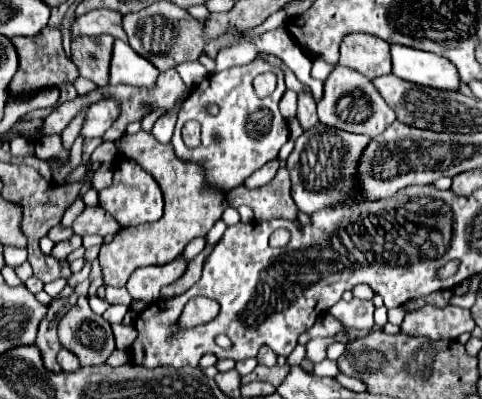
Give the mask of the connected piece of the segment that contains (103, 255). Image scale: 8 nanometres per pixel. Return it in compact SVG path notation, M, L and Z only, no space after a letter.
M138 132L136 136L130 134L122 136L120 142L116 142L116 146L122 156L132 158L142 166L142 170L152 174L164 194L164 216L160 220L122 228L112 238L112 242L102 244L100 248L98 260L102 266L104 282L108 286L120 288L128 282L130 274L136 268L152 266L152 264L168 264L174 258L178 258L178 254L184 250L184 246L190 240L206 236L208 230L220 220L228 202L224 194L202 188L204 184L202 170L196 164L184 164L182 160L178 160L178 156L172 150L172 144L160 144L154 140L152 134Z

